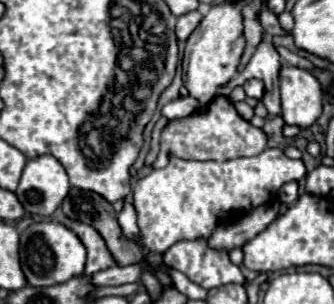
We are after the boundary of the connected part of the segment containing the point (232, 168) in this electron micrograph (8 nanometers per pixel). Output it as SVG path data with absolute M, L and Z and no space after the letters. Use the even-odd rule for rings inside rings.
M264 149L260 155L222 163L172 157L164 169L154 169L148 177L140 179L132 191L142 243L146 249L164 253L176 241L198 237L206 239L216 229L218 215L250 211L258 205L270 203L284 183L298 181L304 175L304 163L288 159L280 149Z

